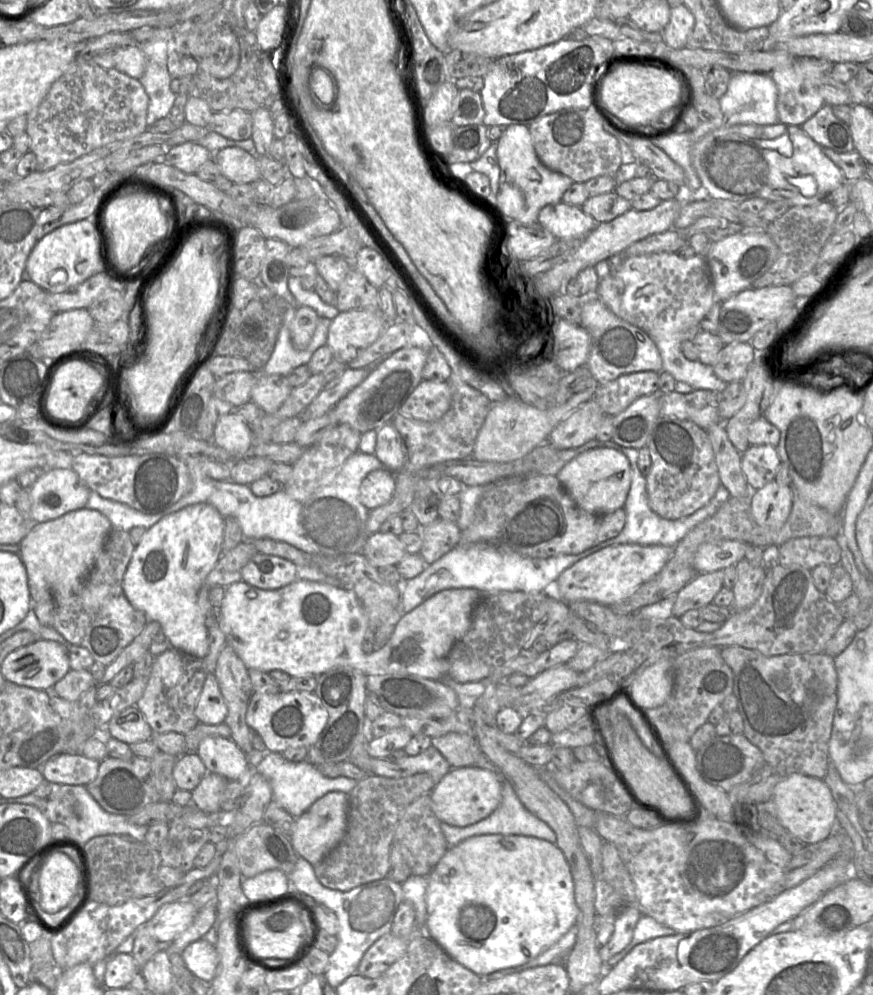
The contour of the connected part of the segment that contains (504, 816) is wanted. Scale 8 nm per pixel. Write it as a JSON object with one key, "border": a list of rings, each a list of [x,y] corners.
{"border":[[[503,779],[503,796],[499,806],[486,818],[465,827],[452,826],[441,822],[441,830],[448,844],[448,849],[462,841],[479,835],[501,834],[501,835],[524,835],[536,837],[556,844],[554,831],[537,816],[528,811],[517,797],[510,782]]]}

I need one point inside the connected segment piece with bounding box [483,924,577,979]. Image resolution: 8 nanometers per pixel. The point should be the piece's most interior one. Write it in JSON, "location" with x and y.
{"location":[557,953]}

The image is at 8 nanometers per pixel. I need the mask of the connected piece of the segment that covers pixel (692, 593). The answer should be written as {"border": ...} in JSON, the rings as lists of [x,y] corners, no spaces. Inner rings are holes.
{"border":[[[723,570],[698,574],[677,593],[672,616],[680,618],[685,612],[691,609],[699,610],[713,603],[714,597],[724,587],[723,579]]]}

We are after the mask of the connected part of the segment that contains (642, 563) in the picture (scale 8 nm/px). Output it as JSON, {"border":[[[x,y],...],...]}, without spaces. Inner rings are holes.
{"border":[[[620,544],[620,545],[613,545],[613,546],[606,547],[598,552],[595,552],[595,553],[579,560],[578,562],[573,564],[571,567],[567,568],[565,571],[563,571],[561,573],[561,575],[558,577],[558,579],[556,580],[554,585],[549,590],[547,588],[544,589],[543,592],[545,592],[549,598],[560,598],[567,604],[574,602],[574,601],[592,601],[592,602],[596,602],[596,603],[602,604],[602,605],[611,607],[612,605],[629,597],[642,584],[651,580],[655,575],[657,575],[669,561],[671,555],[673,553],[673,548],[674,547],[666,547],[666,546],[660,546],[660,545],[643,546],[643,545],[639,545],[639,544]]]}

